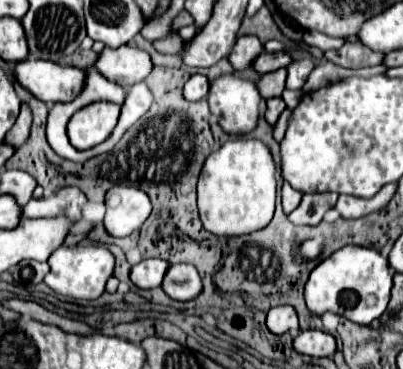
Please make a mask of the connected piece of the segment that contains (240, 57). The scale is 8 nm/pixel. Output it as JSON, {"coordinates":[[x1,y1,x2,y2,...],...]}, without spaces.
{"coordinates":[[239,36,229,54,229,62,237,72,241,72,241,70,249,68,253,64,255,56,259,56,261,52,263,52,263,44,259,42,257,36]]}

